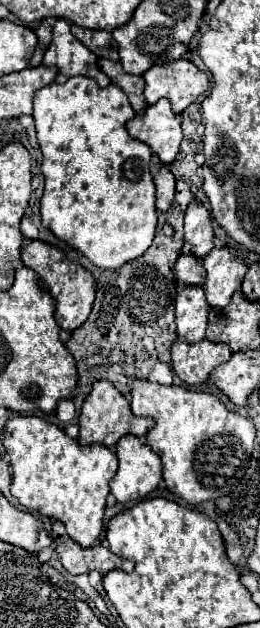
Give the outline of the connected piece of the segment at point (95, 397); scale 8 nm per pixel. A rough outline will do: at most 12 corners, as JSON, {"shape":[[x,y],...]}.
{"shape":[[110,381],[92,385],[78,441],[114,447],[144,437],[154,419],[138,419]]}

